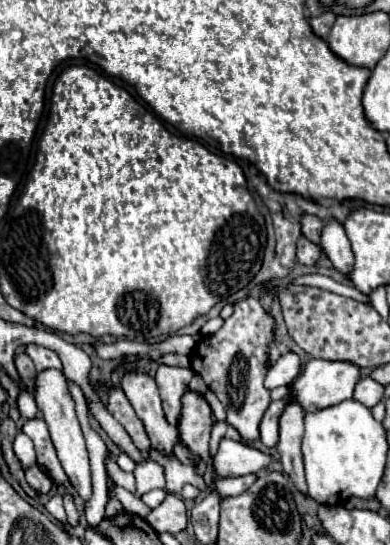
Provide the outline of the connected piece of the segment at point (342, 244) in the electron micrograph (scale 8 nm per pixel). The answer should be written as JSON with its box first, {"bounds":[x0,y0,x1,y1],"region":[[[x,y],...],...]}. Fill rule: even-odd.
{"bounds":[321,221,355,275],"region":[[[337,221],[325,223],[323,235],[321,235],[321,247],[339,273],[349,275],[353,271],[355,257],[353,257],[351,245],[347,243],[347,233],[341,223],[337,223]]]}

